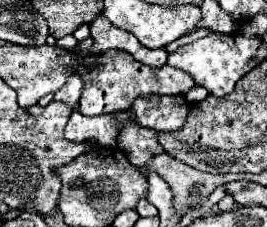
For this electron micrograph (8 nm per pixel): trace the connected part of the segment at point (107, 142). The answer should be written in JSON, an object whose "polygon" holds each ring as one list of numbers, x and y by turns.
{"polygon":[[73,110,65,128,65,138,71,142,97,140,103,148,114,148,117,146,117,126,113,126,113,114,85,118]]}

